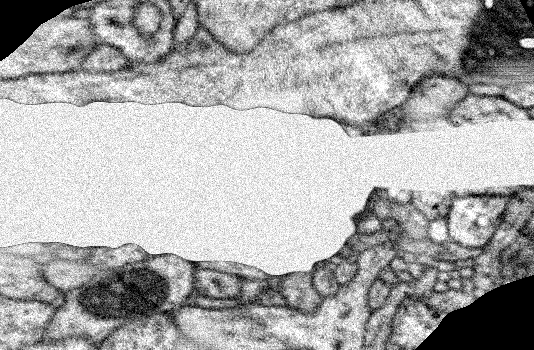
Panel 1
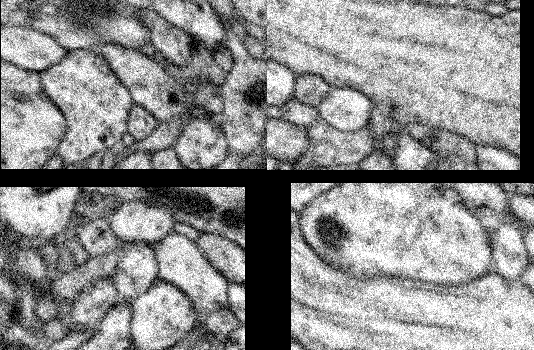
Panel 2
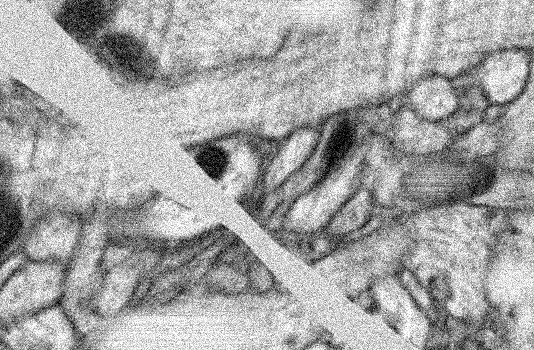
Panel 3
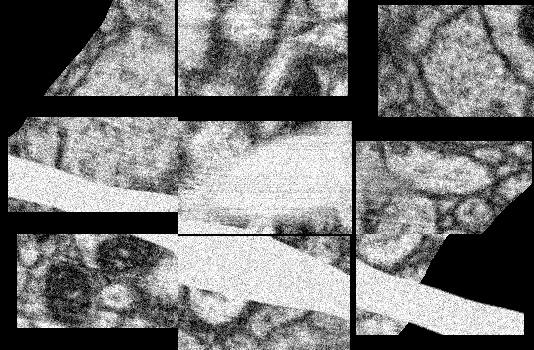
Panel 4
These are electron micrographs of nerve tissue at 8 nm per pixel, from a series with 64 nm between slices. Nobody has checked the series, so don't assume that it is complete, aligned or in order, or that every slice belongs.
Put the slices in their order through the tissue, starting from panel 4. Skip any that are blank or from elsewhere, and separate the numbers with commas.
4, 3, 1, 2

